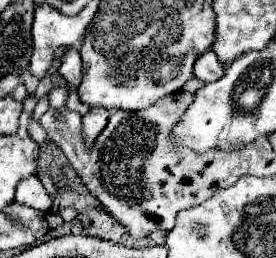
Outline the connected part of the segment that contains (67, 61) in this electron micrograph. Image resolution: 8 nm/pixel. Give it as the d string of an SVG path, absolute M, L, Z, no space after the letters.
M68 47L64 57L62 57L62 65L58 69L66 81L70 83L70 87L78 87L82 81L82 57L78 53L76 47Z

